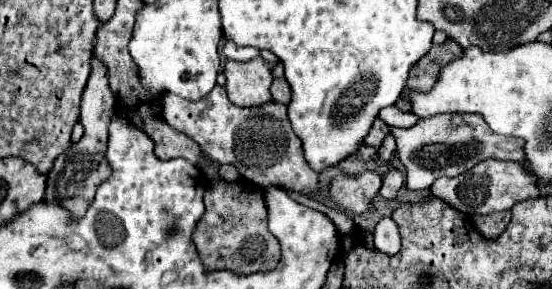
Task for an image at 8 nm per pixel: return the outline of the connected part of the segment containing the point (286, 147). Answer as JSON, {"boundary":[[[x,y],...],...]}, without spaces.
{"boundary":[[[215,86],[197,102],[165,94],[163,120],[193,138],[205,156],[219,164],[237,166],[239,174],[257,186],[283,186],[301,194],[317,192],[317,172],[311,170],[303,156],[301,140],[287,118],[287,106],[279,102],[269,102],[265,108],[239,108],[231,104],[223,86]]]}

